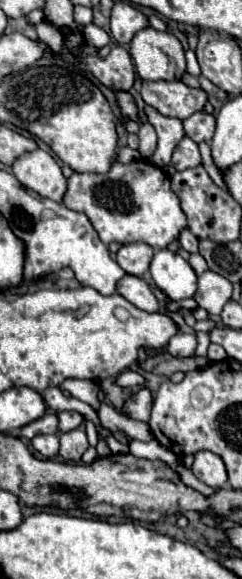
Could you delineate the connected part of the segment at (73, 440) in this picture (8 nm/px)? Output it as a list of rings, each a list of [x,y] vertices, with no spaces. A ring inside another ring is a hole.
[[[84,429],[60,433],[60,457],[64,457],[66,461],[78,463],[86,449],[88,449],[88,439],[86,439]]]

